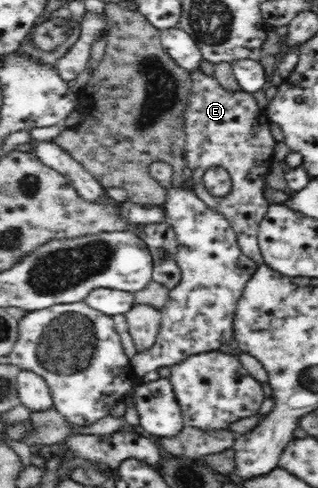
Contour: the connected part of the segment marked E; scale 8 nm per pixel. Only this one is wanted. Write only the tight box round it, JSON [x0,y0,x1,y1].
[183,69,278,264]

